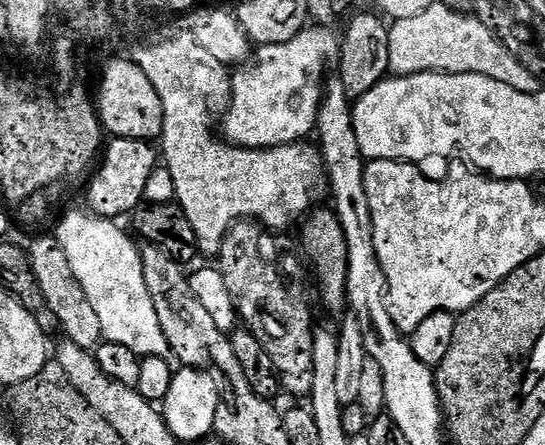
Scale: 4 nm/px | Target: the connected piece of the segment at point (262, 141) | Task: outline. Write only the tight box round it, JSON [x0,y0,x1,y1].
[220,27,340,149]

